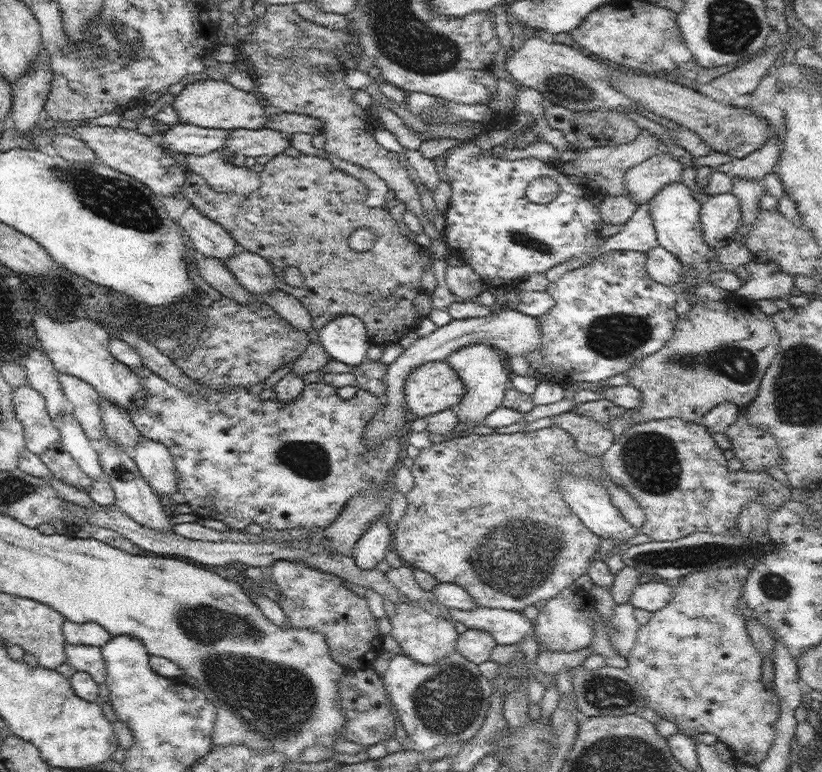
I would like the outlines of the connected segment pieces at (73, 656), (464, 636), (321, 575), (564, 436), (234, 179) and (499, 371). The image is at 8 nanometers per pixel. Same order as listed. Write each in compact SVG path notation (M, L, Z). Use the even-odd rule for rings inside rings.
M65 643L67 662L77 671L90 674L98 684L104 684L107 668L100 647Z
M460 628L456 650L477 665L486 662L497 645L492 633L474 628Z
M278 560L270 567L270 578L273 583L278 585L282 593L279 605L286 613L290 626L297 629L309 628L324 634L332 658L348 671L368 669L376 657L384 651L383 635L378 631L376 618L371 613L367 600L348 589L342 580L336 577L336 574L312 568L305 562Z
M558 425L512 434L491 433L490 435L480 435L472 433L459 438L455 437L453 440L446 440L446 442L432 443L430 448L424 448L424 450L420 451L420 455L415 459L412 468L410 468L415 484L414 488L405 496L408 500L406 514L402 516L400 522L392 525L393 536L396 538L395 552L402 560L406 560L408 564L411 564L412 568L432 574L440 584L462 586L466 592L471 594L471 597L475 598L480 607L520 611L527 606L534 605L538 600L550 600L553 596L560 594L564 589L575 584L575 581L582 575L587 574L590 563L593 561L590 558L599 550L601 539L586 525L582 524L580 518L572 512L572 508L568 508L568 504L564 502L563 494L558 490L558 482L556 482L556 477L562 471L570 471L570 473L574 473L578 477L588 477L588 479L594 479L594 481L604 485L608 489L612 505L616 506L624 520L628 524L635 526L638 532L640 532L644 522L646 522L644 510L638 505L638 502L632 498L628 491L616 485L607 473L602 470L602 466L605 466L605 462L601 458L598 458L598 456L590 458L584 452L580 452L576 448L576 440L572 438L572 435Z
M220 150L209 152L204 156L186 154L188 170L200 174L205 182L216 192L237 193L241 196L254 192L261 184L259 172L248 167L240 167L224 160Z
M487 344L461 346L448 357L450 366L464 381L465 393L456 408L459 422L466 422L470 429L482 426L488 416L503 405L505 392L511 387L512 374L507 359L499 355L499 350Z

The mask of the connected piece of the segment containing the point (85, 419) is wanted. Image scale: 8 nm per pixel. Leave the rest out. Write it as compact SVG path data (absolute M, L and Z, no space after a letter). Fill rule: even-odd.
M59 373L59 383L73 415L78 419L86 437L100 440L105 426L101 419L98 391L81 378Z

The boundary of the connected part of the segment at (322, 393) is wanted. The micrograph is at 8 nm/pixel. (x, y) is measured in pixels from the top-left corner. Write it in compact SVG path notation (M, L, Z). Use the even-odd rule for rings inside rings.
M142 365L139 369L134 370L137 375L143 380L145 388L145 401L141 407L132 409L129 412L134 426L139 430L142 437L156 440L168 448L172 461L178 472L178 493L184 495L186 504L192 509L192 515L196 515L202 519L213 519L222 521L228 529L234 531L243 531L252 523L260 525L263 530L294 530L304 529L314 532L312 535L319 535L322 530L326 530L331 526L338 515L342 513L342 509L348 505L348 500L354 498L358 493L368 493L372 495L374 490L380 495L384 483L388 481L388 477L401 464L404 457L405 445L398 435L390 435L384 442L380 443L380 448L375 450L376 454L366 452L362 437L365 435L366 427L374 418L377 412L380 412L385 407L385 399L374 396L372 393L359 389L356 395L350 399L342 399L337 388L331 384L324 384L322 381L317 383L305 384L302 394L292 402L281 403L275 399L263 400L260 395L250 392L249 387L230 387L224 390L214 390L212 387L205 385L204 382L195 381L197 390L195 393L189 393L177 386L171 385L164 378L160 378L154 374L146 365Z

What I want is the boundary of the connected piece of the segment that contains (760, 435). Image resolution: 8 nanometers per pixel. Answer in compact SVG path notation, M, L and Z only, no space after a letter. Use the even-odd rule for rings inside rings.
M740 406L737 421L730 425L725 432L731 441L731 450L734 453L734 458L742 461L743 470L746 470L746 472L766 472L770 467L778 467L781 449L778 447L776 439L763 428L750 426L745 412L746 407Z

